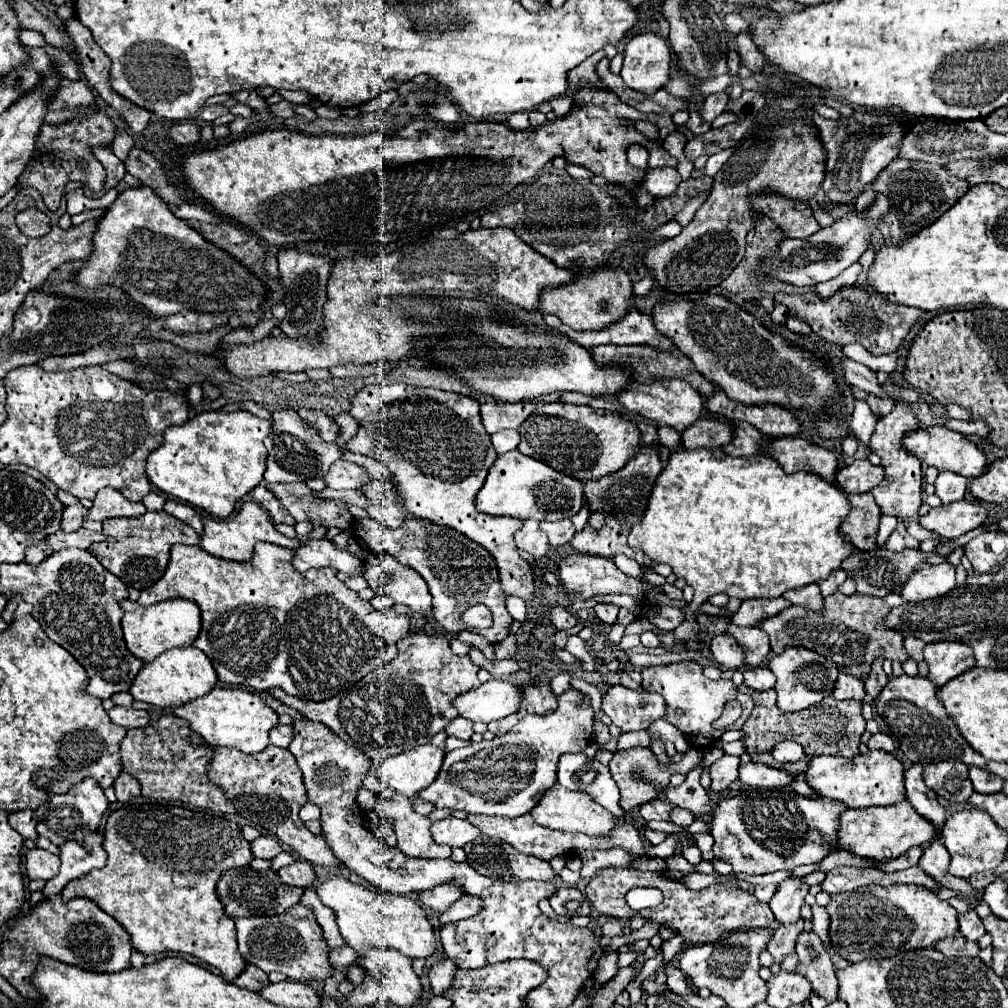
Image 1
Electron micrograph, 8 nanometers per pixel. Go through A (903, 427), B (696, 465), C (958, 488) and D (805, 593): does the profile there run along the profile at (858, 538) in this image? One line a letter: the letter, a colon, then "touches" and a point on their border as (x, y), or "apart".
A: touches (876, 502)
B: touches (842, 521)
C: apart
D: apart

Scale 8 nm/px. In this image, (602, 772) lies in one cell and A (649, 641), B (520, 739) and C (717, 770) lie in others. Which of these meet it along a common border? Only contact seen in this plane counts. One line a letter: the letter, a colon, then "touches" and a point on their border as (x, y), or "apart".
A: apart
B: touches (560, 757)
C: apart

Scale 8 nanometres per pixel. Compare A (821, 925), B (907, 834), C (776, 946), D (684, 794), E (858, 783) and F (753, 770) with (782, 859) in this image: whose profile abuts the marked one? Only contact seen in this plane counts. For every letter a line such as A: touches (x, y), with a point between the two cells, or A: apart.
A: apart
B: touches (839, 826)
C: apart
D: touches (712, 812)
E: touches (834, 800)
F: touches (768, 787)

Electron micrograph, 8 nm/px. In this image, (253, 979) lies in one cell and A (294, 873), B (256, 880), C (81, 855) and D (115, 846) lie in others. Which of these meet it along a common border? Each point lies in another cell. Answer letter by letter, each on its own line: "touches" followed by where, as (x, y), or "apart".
A: apart
B: apart
C: apart
D: touches (240, 973)

